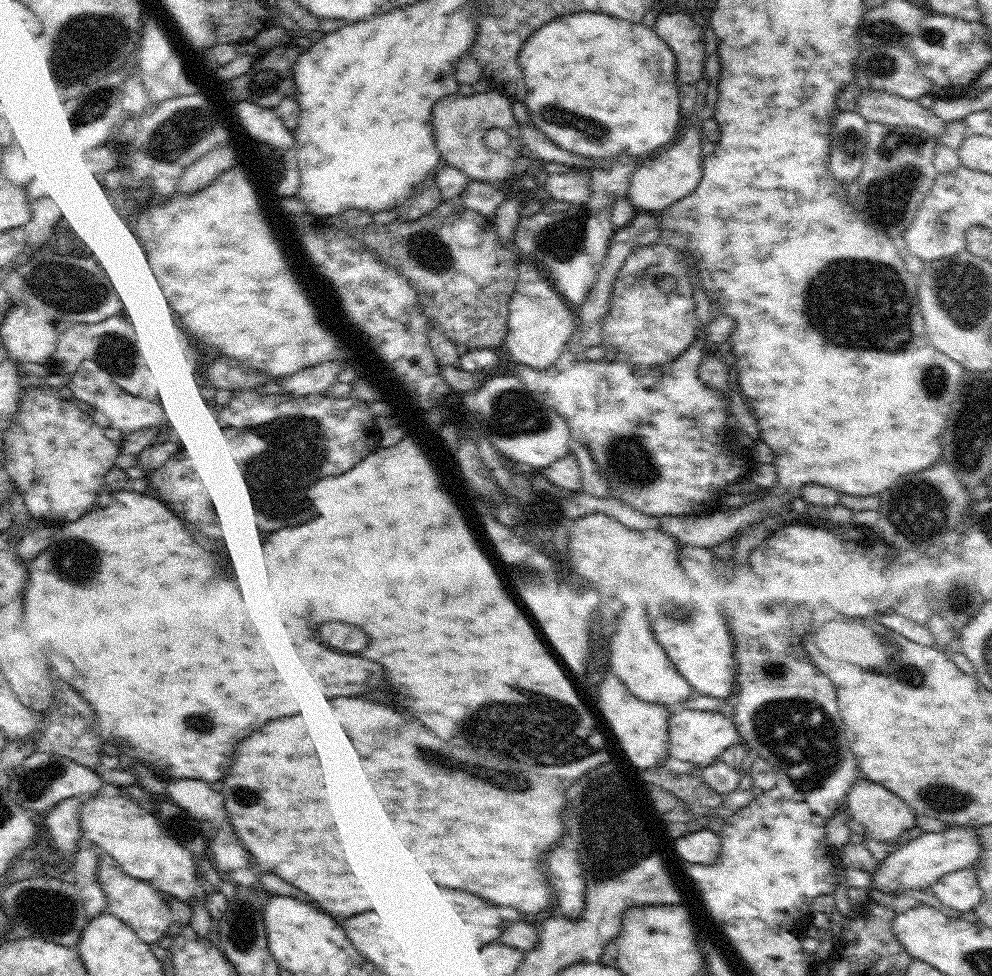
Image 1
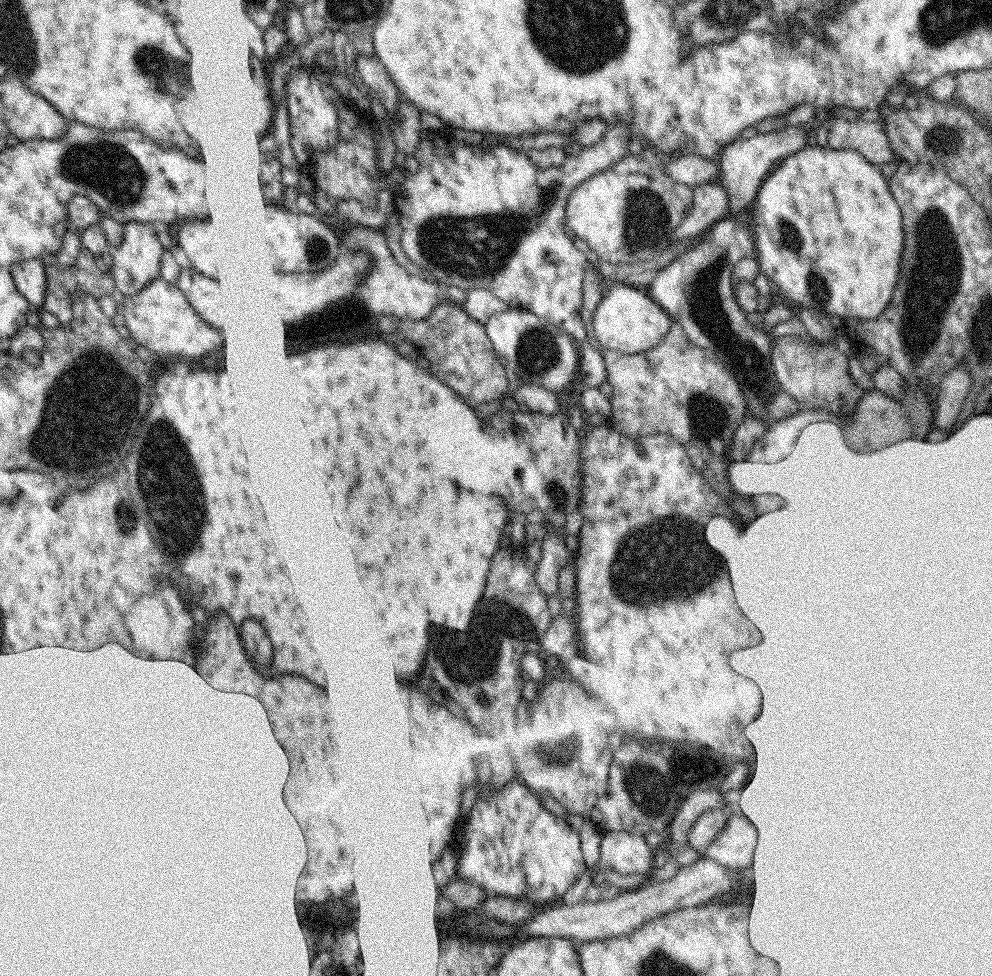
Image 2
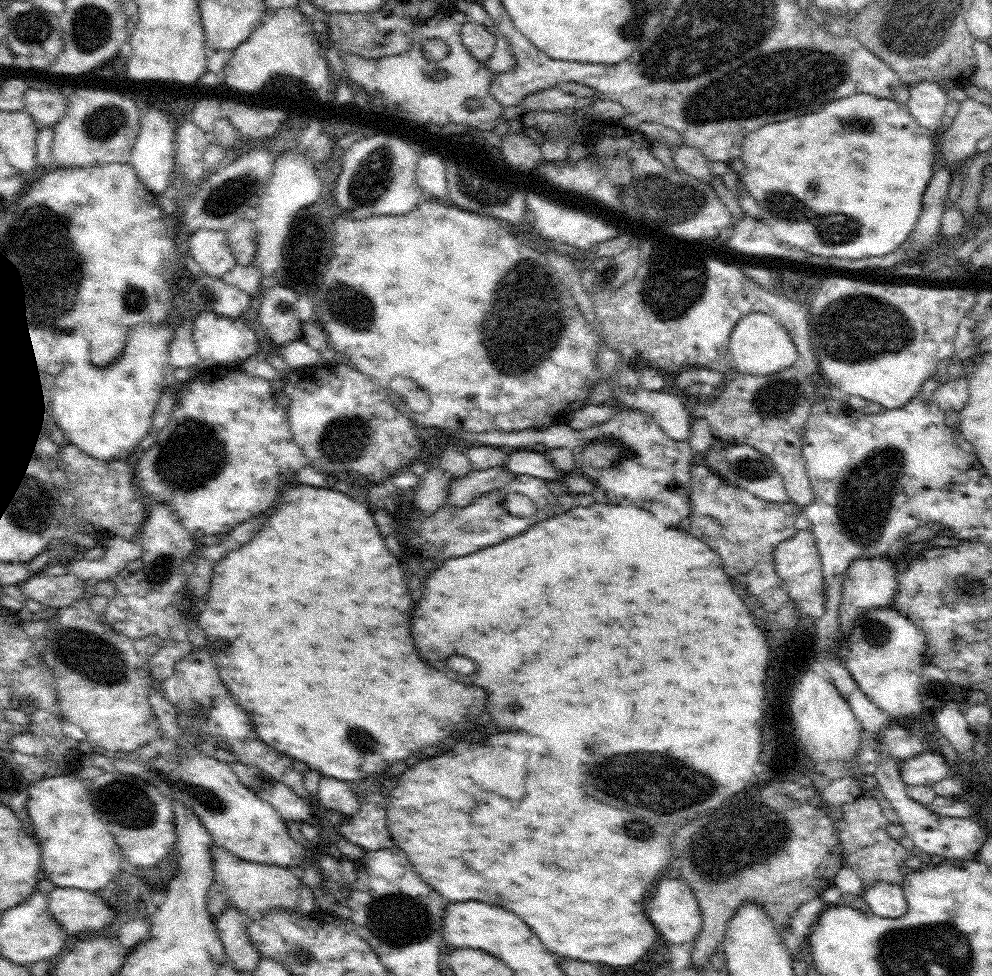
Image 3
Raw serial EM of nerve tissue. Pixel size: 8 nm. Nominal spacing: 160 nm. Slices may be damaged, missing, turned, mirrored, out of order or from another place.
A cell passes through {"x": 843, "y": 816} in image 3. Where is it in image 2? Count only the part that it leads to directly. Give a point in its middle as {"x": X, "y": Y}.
{"x": 61, "y": 279}

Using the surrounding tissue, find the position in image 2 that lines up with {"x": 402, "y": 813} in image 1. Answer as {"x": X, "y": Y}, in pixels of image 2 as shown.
{"x": 71, "y": 617}

